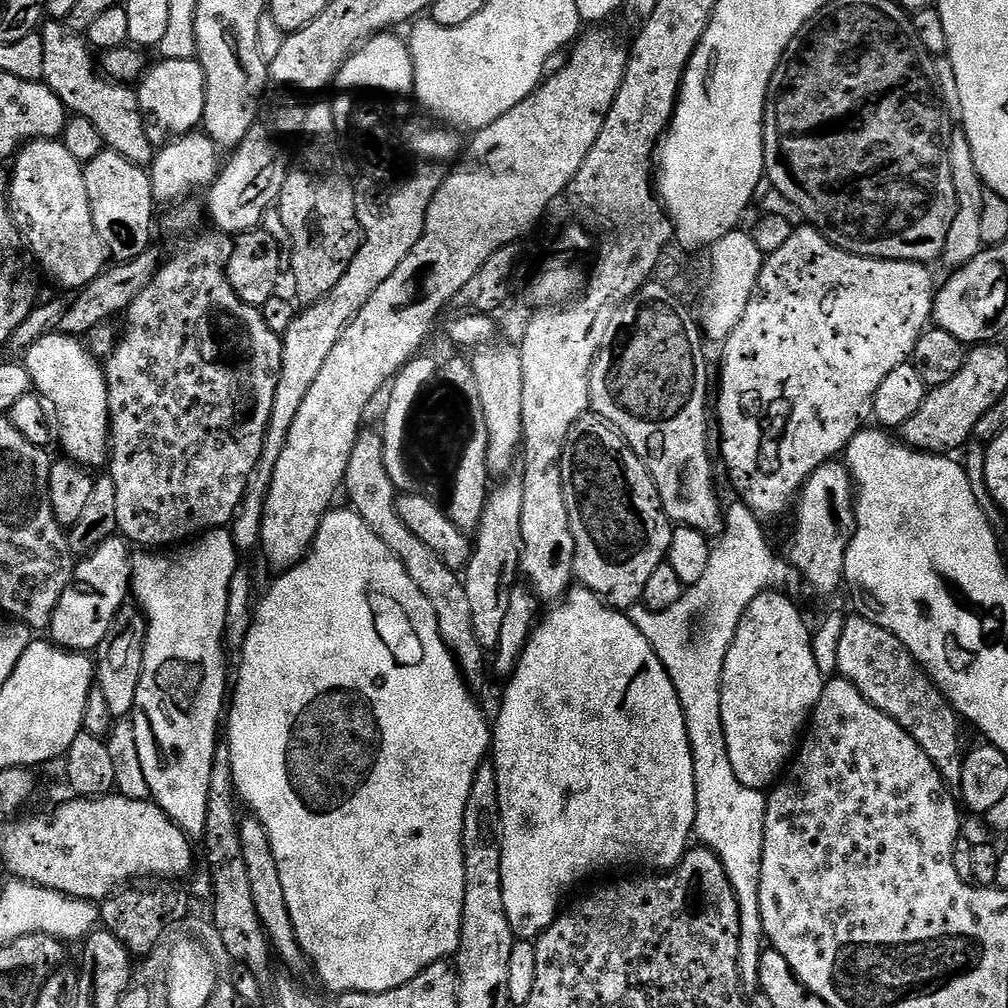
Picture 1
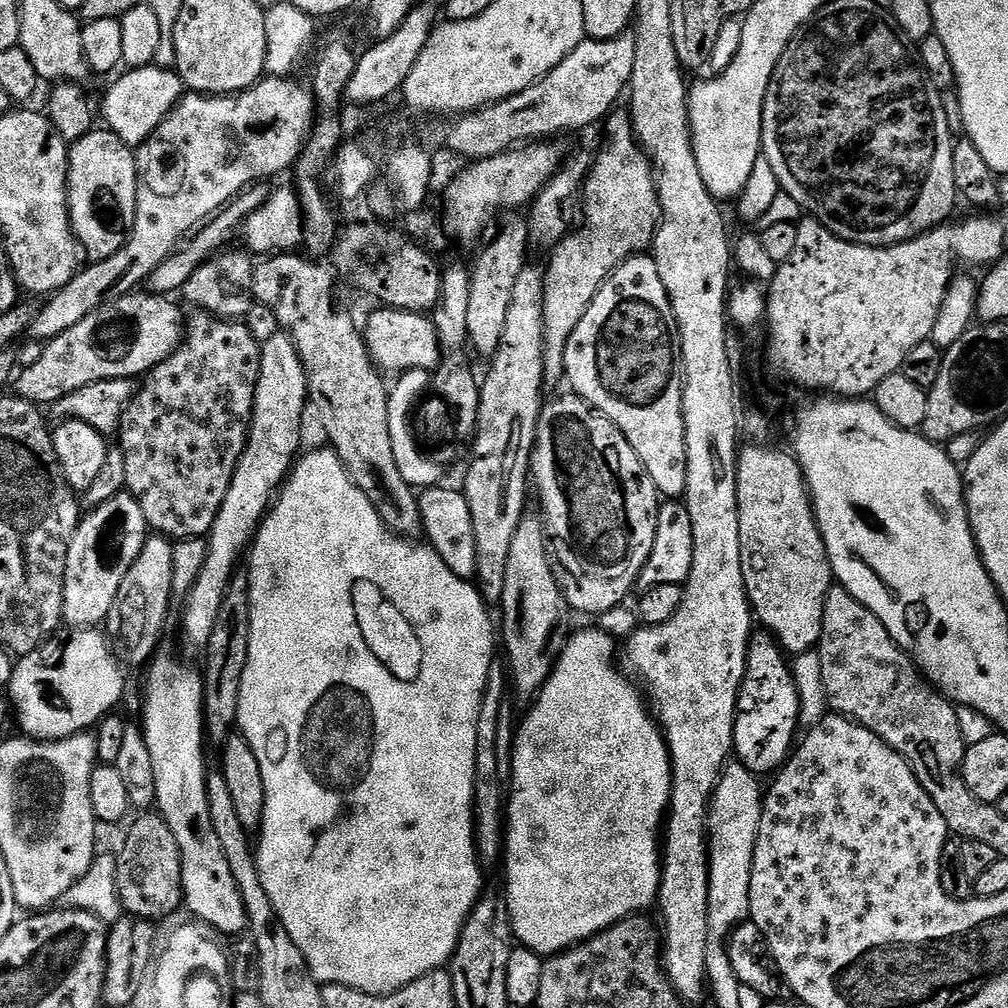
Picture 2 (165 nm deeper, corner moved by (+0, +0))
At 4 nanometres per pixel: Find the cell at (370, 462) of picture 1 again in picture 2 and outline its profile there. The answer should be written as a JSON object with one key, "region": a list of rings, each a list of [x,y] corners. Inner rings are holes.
{"region":[[[272,254],[253,267],[255,303],[270,306],[281,329],[294,342],[308,373],[311,407],[316,407],[328,435],[327,443],[344,463],[352,483],[370,498],[388,529],[397,536],[419,537],[422,529],[418,492],[402,478],[394,458],[394,442],[390,442],[389,385],[384,385],[385,377],[374,367],[361,329],[359,332],[355,322],[332,301],[333,273],[307,255],[296,255],[300,254]]]}

